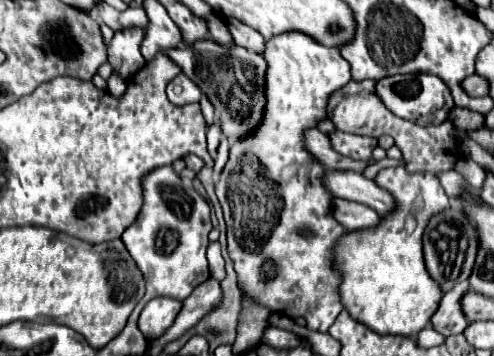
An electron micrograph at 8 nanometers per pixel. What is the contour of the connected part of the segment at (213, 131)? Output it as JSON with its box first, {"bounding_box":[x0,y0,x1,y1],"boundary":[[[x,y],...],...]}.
{"bounding_box":[208,121,222,157],"boundary":[[[214,121],[214,123],[208,127],[208,149],[210,149],[212,157],[216,157],[216,149],[218,149],[220,137],[222,137],[222,129],[220,129],[220,123],[218,123],[218,121]]]}

